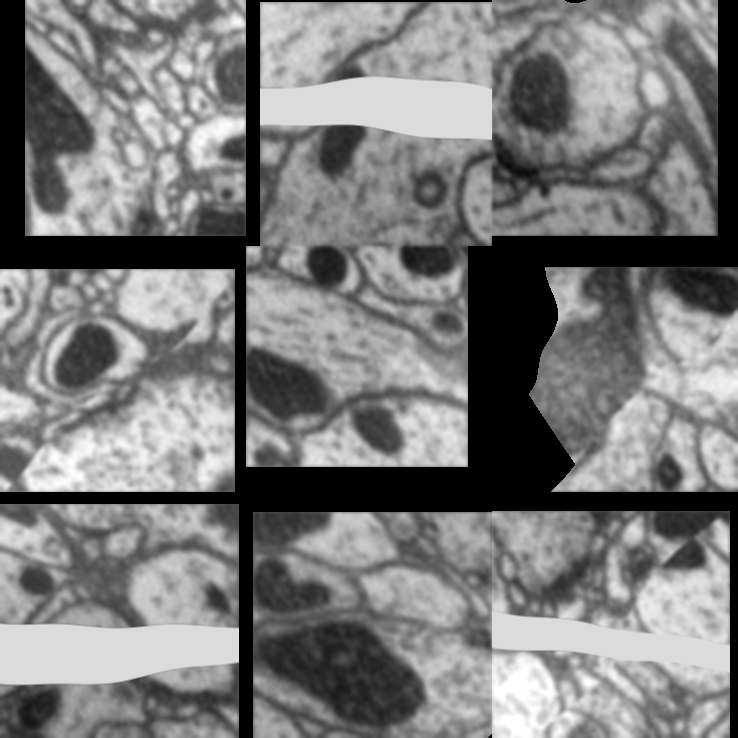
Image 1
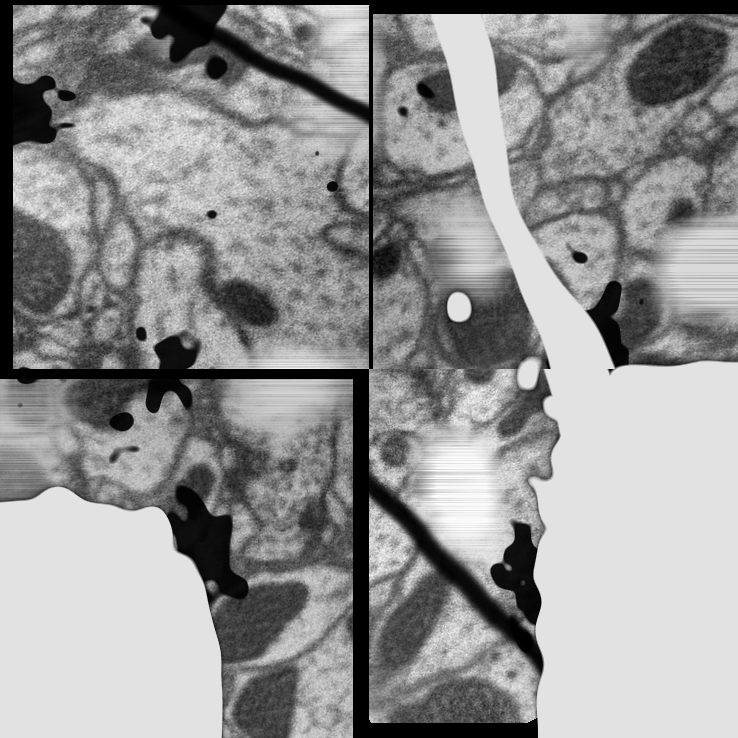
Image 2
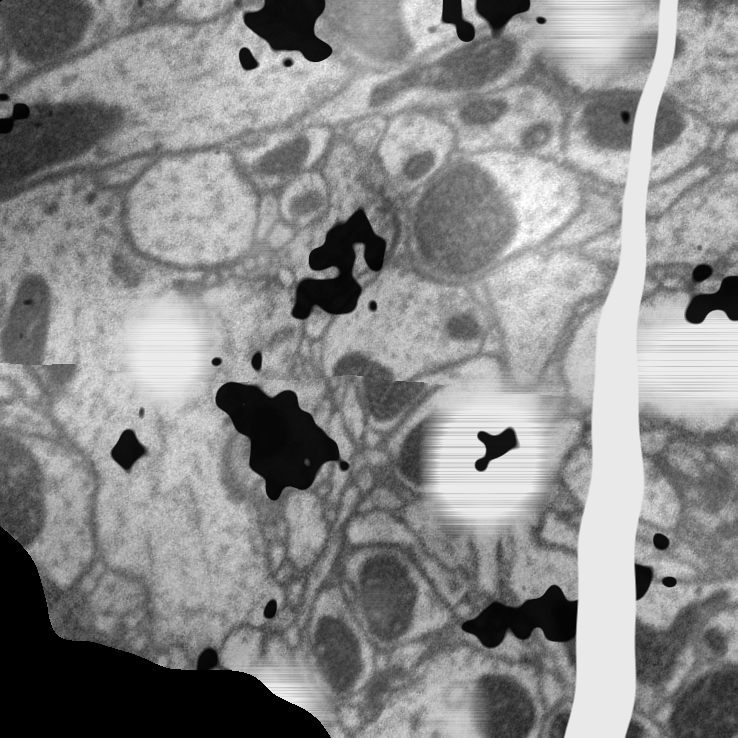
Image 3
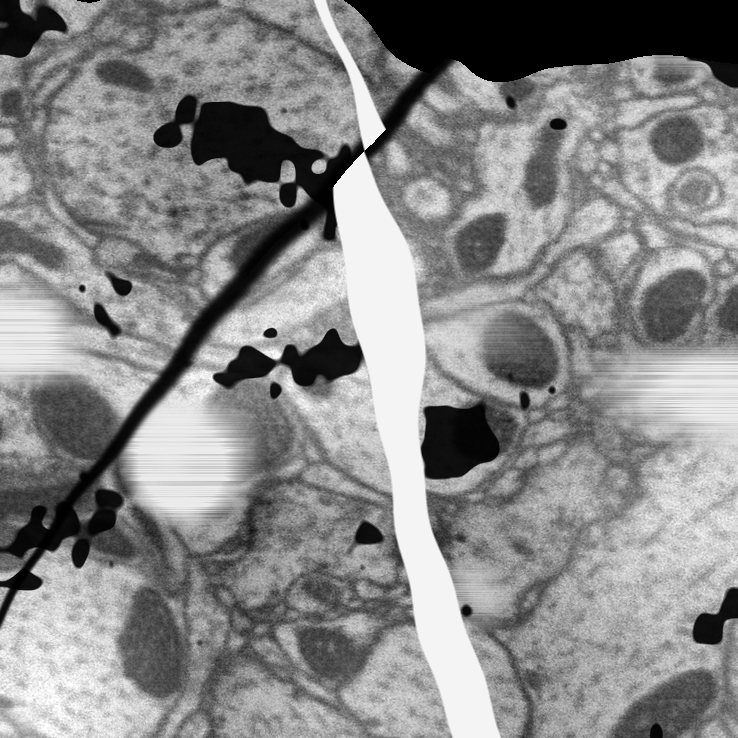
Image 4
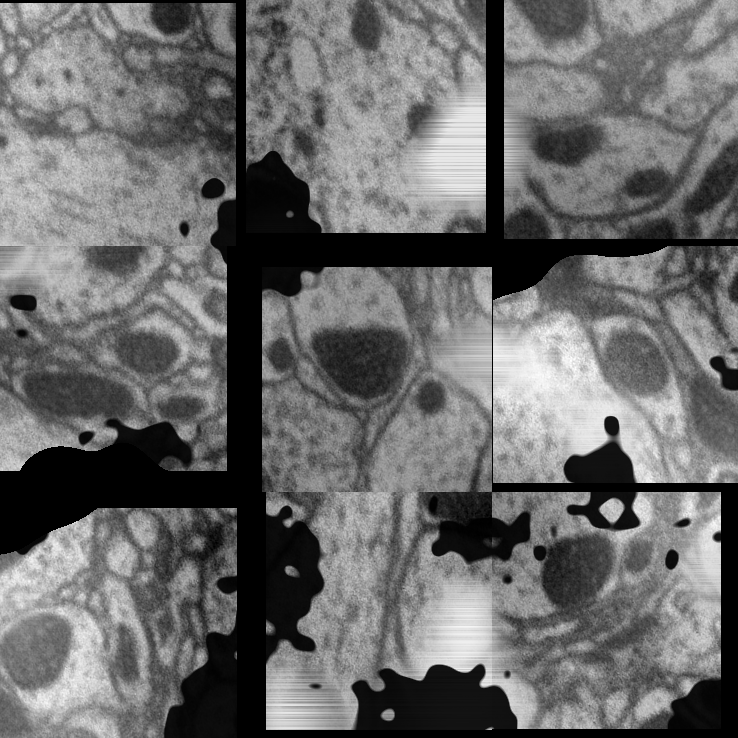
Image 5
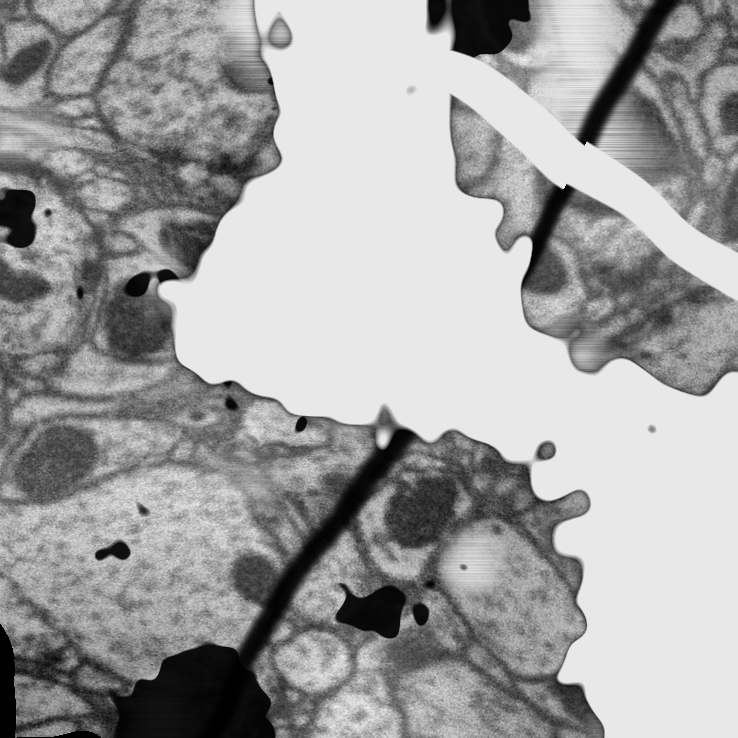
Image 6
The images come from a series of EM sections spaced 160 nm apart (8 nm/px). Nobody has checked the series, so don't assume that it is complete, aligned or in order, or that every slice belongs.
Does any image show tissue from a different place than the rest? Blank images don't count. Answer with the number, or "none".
none

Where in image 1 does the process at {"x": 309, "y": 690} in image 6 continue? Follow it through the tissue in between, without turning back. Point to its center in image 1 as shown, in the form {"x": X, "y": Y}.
{"x": 728, "y": 463}

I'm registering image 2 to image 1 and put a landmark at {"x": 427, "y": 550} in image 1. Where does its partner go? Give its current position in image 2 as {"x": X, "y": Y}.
{"x": 626, "y": 164}

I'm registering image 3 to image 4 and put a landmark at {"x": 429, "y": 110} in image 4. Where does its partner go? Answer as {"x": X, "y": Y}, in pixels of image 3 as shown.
{"x": 709, "y": 560}

